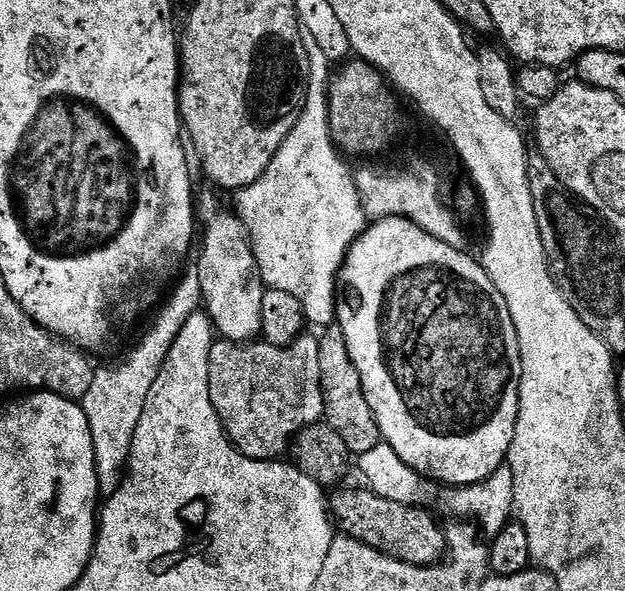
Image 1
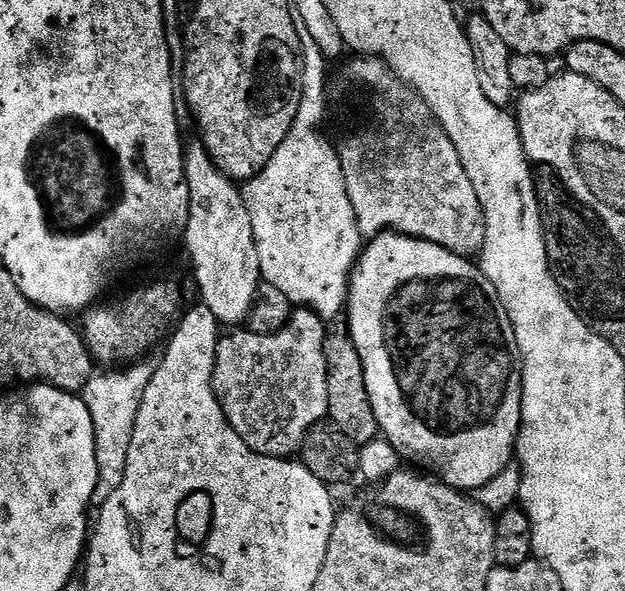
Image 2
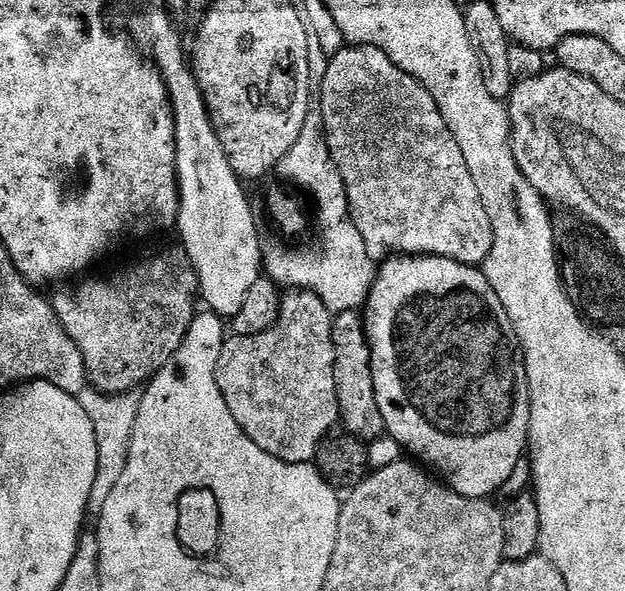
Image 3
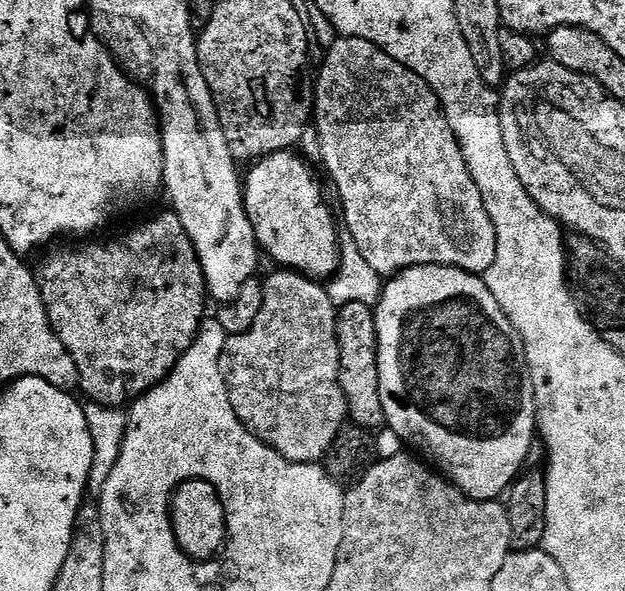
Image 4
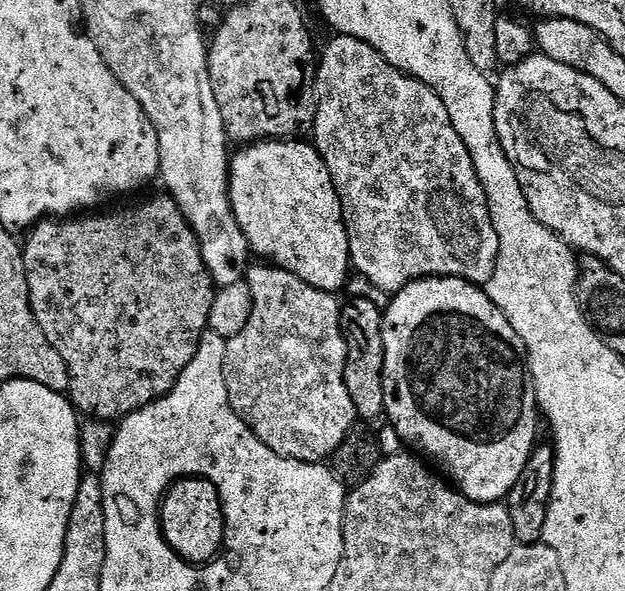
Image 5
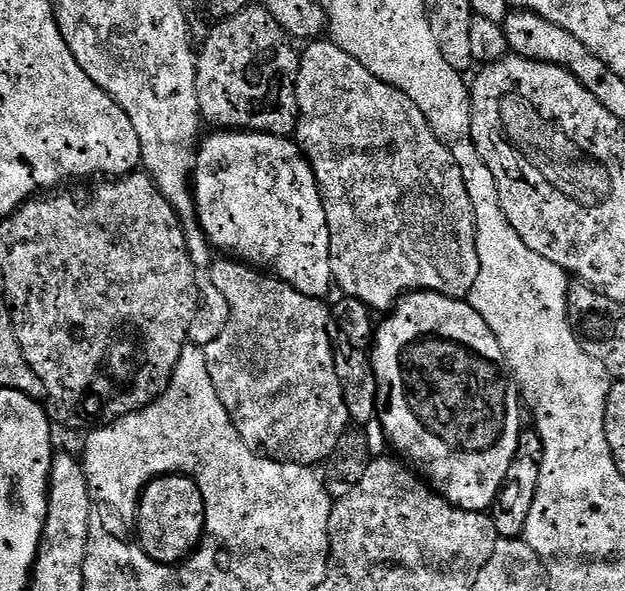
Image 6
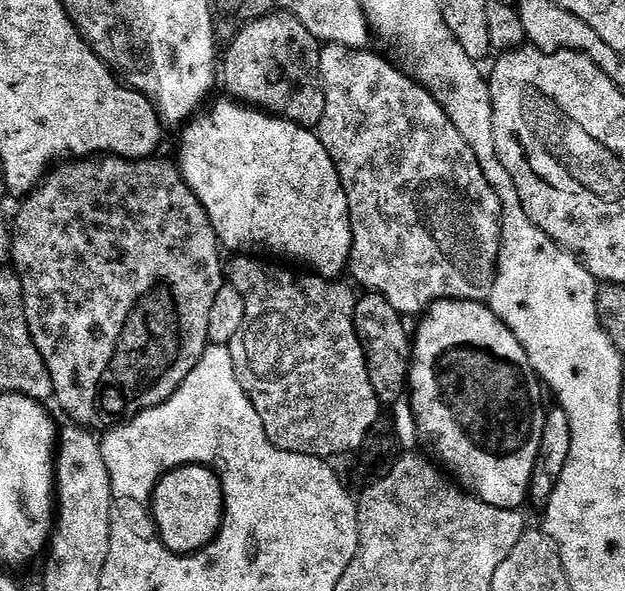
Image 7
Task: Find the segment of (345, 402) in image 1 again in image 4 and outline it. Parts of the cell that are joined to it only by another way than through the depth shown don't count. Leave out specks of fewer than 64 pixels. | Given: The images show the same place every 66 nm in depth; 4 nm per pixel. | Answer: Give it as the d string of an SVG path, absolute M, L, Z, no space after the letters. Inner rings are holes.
M361 300L339 305L336 337L340 347L340 388L348 403L351 423L365 430L379 429L385 423L385 418L380 401L380 375L376 365L376 317L373 309Z

